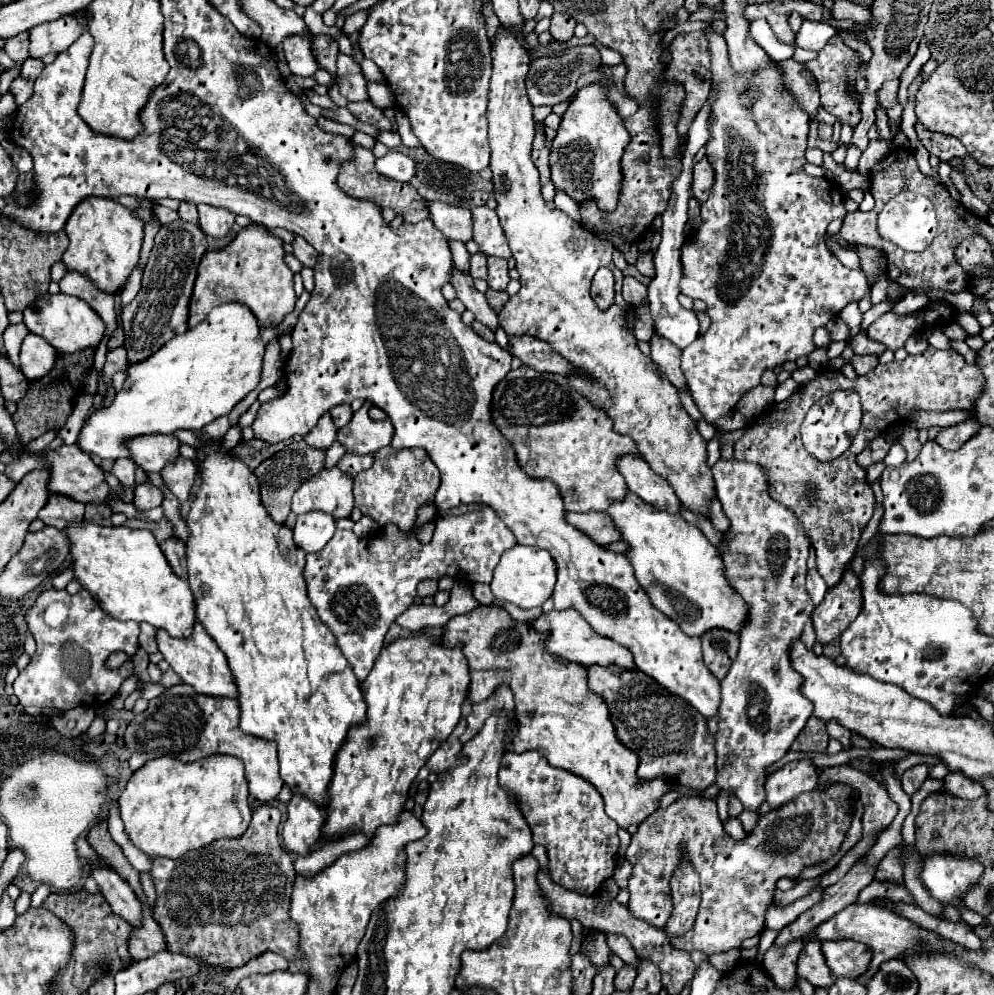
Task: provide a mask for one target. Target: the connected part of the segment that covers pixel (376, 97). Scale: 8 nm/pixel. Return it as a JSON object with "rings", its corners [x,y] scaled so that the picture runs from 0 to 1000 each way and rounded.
{"rings":[[[370,81],[370,95],[372,95],[372,102],[374,102],[380,110],[396,108],[396,95],[392,93],[392,87],[386,85],[386,83]]]}

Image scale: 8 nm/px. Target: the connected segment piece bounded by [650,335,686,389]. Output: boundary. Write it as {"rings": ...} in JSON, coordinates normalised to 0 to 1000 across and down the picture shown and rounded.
{"rings":[[[662,337],[656,339],[654,349],[656,349],[656,355],[654,355],[656,363],[666,371],[666,375],[674,381],[674,385],[678,385],[680,391],[690,391],[690,381],[686,379],[686,371],[684,371],[686,353],[678,345]]]}

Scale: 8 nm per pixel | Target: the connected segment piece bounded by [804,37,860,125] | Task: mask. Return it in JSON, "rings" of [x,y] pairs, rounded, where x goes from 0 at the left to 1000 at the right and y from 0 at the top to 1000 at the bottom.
{"rings":[[[837,37],[833,41],[833,45],[823,53],[821,61],[813,61],[809,63],[811,69],[817,71],[817,75],[823,81],[823,89],[825,89],[825,97],[827,97],[827,106],[831,108],[831,112],[835,112],[841,120],[845,120],[847,124],[855,124],[855,126],[863,126],[865,122],[865,104],[855,95],[855,85],[861,83],[861,71],[859,71],[859,59],[861,53],[851,47],[847,43],[845,37]]]}

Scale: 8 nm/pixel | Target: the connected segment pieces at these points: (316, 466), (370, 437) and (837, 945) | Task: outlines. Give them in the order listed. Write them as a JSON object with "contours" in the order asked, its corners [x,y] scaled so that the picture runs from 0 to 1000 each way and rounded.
{"contours":[[[[294,443],[292,447],[288,447],[284,453],[280,453],[276,459],[268,461],[266,465],[262,465],[256,475],[262,483],[264,489],[264,506],[268,508],[272,520],[280,526],[286,526],[290,516],[292,516],[292,502],[296,497],[296,493],[308,483],[308,479],[314,479],[318,475],[322,475],[322,471],[326,469],[326,455],[322,451],[314,451],[312,447],[308,447],[308,443]]],[[[364,407],[354,423],[340,433],[340,443],[350,451],[350,455],[378,455],[388,449],[396,439],[396,427],[392,421],[374,423],[370,419],[368,407]]],[[[829,946],[827,958],[831,962],[833,972],[837,974],[839,982],[855,982],[863,984],[873,976],[873,970],[877,966],[875,952],[861,948],[861,946]]]]}

